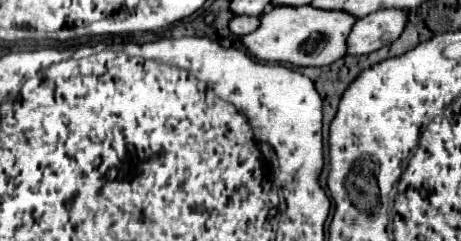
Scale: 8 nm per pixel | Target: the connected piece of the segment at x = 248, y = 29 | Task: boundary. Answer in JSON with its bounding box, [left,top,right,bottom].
[228,17,260,37]

